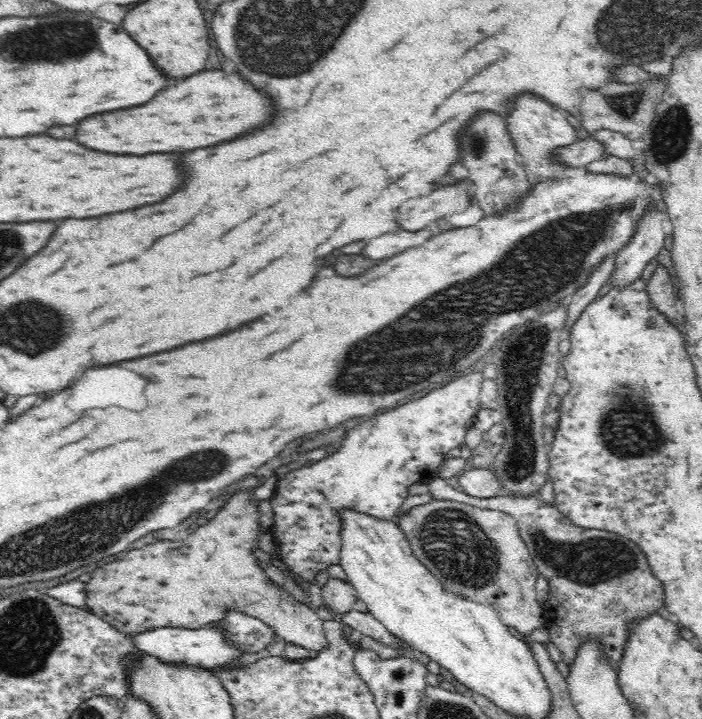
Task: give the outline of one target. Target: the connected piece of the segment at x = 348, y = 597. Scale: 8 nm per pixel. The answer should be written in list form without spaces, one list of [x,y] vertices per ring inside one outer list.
[[[330,577],[322,587],[325,606],[330,608],[334,614],[350,612],[360,600],[354,585],[346,580]]]

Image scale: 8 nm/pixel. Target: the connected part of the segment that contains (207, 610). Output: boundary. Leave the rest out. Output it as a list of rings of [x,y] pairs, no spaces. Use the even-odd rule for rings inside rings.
[[[240,492],[240,494],[236,494],[236,496],[223,507],[224,510],[221,510],[220,514],[208,524],[208,528],[200,528],[194,536],[190,536],[188,542],[154,544],[154,546],[150,546],[150,548],[144,548],[144,550],[136,550],[136,552],[126,554],[120,562],[112,562],[112,564],[108,564],[106,568],[100,568],[98,572],[92,574],[92,580],[90,580],[89,584],[85,585],[87,610],[114,625],[121,633],[126,633],[129,636],[140,636],[140,634],[144,634],[144,632],[152,632],[152,630],[158,630],[158,628],[187,628],[188,630],[215,628],[216,624],[226,622],[226,614],[228,614],[228,612],[248,613],[248,615],[258,617],[259,620],[262,620],[264,624],[272,629],[275,635],[284,638],[289,644],[320,652],[321,649],[328,646],[327,636],[324,632],[324,621],[316,615],[314,610],[301,604],[296,598],[293,598],[288,591],[284,590],[284,588],[274,582],[271,577],[267,576],[268,572],[266,572],[266,570],[262,568],[262,564],[260,564],[260,558],[258,558],[258,554],[262,552],[262,550],[258,550],[258,548],[262,548],[262,546],[260,546],[260,538],[262,538],[262,522],[260,522],[260,518],[262,518],[262,508],[260,508],[260,506],[262,506],[262,502],[260,502],[252,492]]]

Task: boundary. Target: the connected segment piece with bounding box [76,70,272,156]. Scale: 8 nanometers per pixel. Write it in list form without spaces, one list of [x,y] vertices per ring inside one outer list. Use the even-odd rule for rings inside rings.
[[[206,72],[202,76],[190,76],[182,82],[161,89],[156,96],[142,105],[132,108],[116,109],[112,112],[94,114],[78,124],[76,140],[80,144],[88,144],[88,148],[96,148],[96,152],[192,152],[192,148],[204,148],[204,144],[220,144],[220,140],[232,140],[232,136],[242,136],[250,128],[266,122],[272,114],[268,100],[248,86],[242,78],[230,76],[226,72]]]

